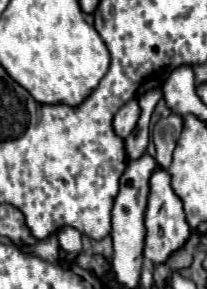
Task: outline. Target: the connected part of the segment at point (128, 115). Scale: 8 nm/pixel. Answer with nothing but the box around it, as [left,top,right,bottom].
[113,100,139,138]

